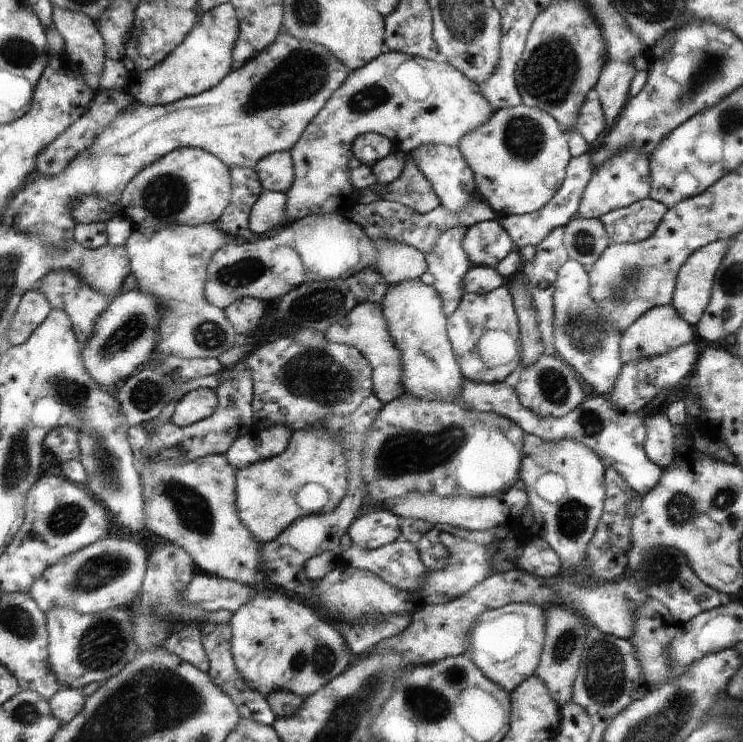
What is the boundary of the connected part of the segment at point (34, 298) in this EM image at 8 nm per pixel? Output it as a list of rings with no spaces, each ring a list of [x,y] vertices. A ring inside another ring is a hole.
[[[36,288],[30,289],[19,306],[19,312],[14,316],[10,336],[12,344],[27,343],[28,337],[50,316],[52,308],[54,307],[42,292]]]

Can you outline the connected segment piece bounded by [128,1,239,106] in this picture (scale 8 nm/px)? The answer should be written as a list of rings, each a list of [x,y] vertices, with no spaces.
[[[228,1],[208,12],[199,15],[200,26],[192,29],[187,36],[188,42],[180,46],[180,50],[174,49],[159,65],[143,73],[134,74],[129,82],[128,90],[139,103],[145,105],[167,105],[180,99],[199,95],[208,89],[214,89],[227,74],[233,70],[233,48],[239,40],[239,15],[235,6]]]

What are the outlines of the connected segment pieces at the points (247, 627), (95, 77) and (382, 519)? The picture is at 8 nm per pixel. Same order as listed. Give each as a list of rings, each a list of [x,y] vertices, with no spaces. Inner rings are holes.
[[[268,589],[258,590],[250,602],[232,613],[229,623],[232,635],[231,650],[234,652],[236,666],[248,686],[260,692],[264,698],[276,691],[294,693],[303,699],[310,697],[333,678],[346,672],[355,659],[350,644],[334,623],[320,620],[312,606],[298,599],[288,598],[286,594],[270,592]]]
[[[53,7],[54,28],[67,44],[65,55],[84,71],[84,78],[92,92],[101,90],[107,49],[96,22],[80,11]]]
[[[374,510],[362,516],[358,515],[347,532],[354,545],[377,549],[402,536],[401,523],[402,518],[393,512]]]

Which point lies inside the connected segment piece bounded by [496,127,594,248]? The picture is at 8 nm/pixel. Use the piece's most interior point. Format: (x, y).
(528, 229)

